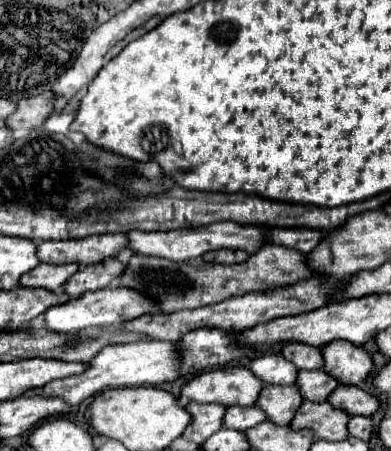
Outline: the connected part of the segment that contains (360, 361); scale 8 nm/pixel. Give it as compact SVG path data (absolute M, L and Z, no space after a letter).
M331 341L329 345L323 345L321 355L323 371L335 377L341 385L359 385L373 369L369 353L347 341Z

